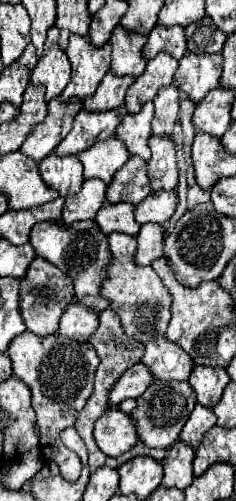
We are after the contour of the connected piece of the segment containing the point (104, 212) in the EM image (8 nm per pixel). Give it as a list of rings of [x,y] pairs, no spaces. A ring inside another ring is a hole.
[[[119,202],[119,204],[109,204],[103,206],[97,212],[97,224],[101,226],[101,230],[105,234],[111,232],[123,232],[123,234],[131,234],[137,236],[137,230],[141,228],[135,218],[133,218],[133,210],[135,206],[131,202]]]

